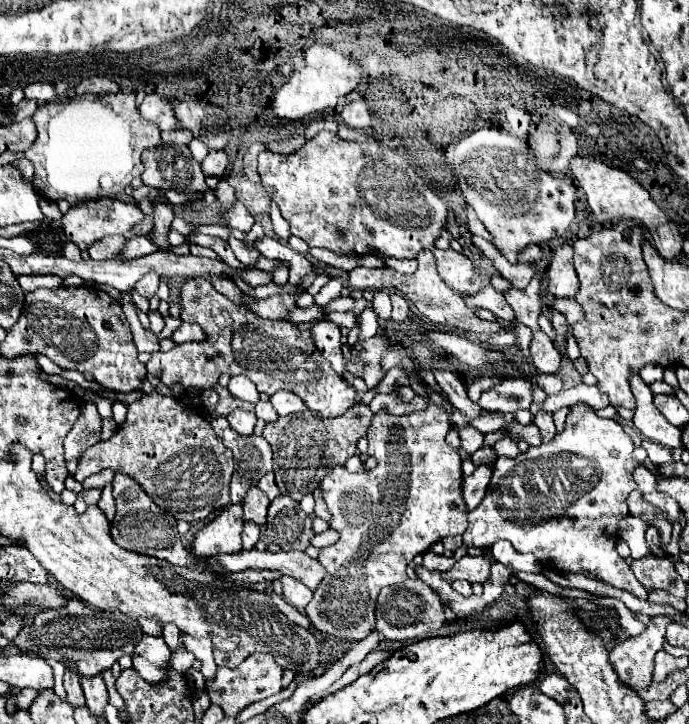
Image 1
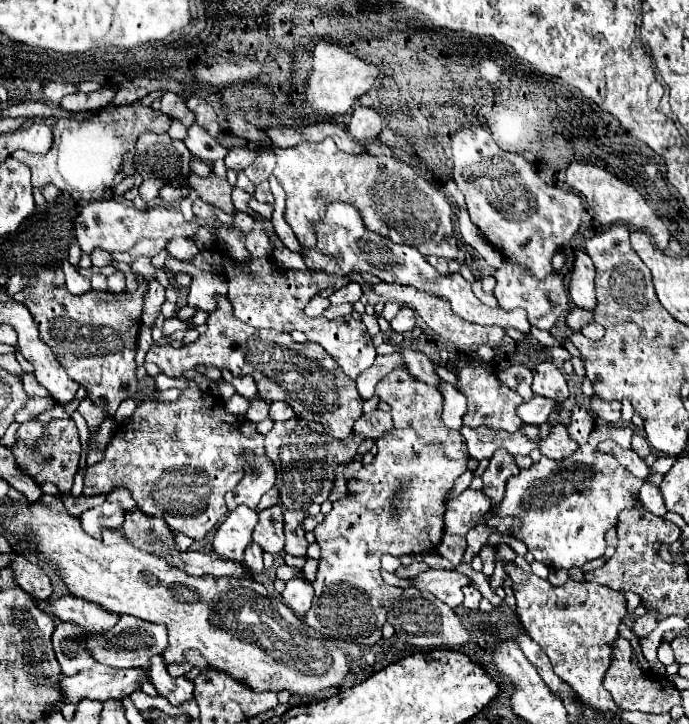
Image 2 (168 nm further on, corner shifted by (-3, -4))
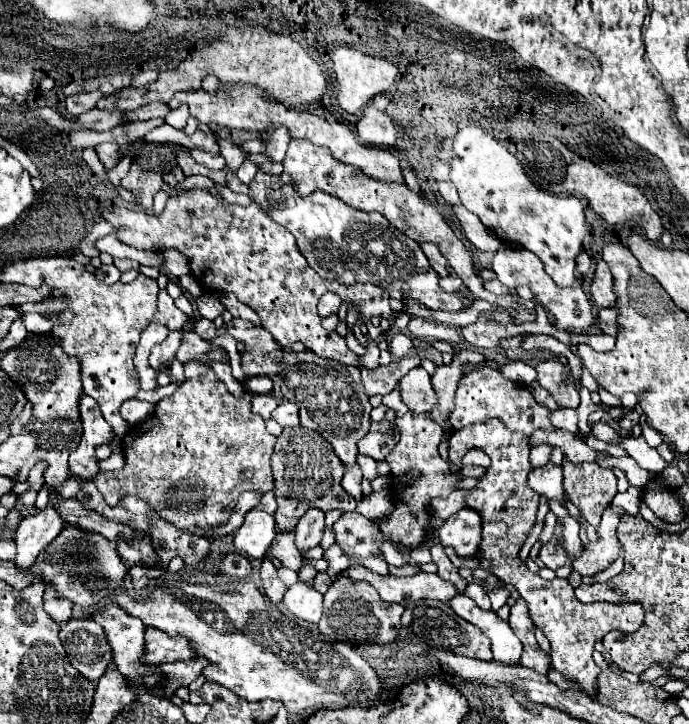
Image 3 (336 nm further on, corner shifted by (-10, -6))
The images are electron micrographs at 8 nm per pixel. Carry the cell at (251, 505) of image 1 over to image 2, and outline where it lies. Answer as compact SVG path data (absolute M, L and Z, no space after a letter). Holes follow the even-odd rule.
M275 505L259 511L259 523L253 531L253 541L271 555L279 555L285 545L283 535L283 505Z

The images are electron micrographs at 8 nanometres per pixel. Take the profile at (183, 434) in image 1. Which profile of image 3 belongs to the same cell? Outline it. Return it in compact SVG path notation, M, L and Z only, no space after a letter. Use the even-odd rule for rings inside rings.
M214 371L196 379L184 381L174 395L164 397L156 403L156 411L150 419L134 425L122 443L126 463L118 471L94 475L98 491L104 495L108 505L118 505L124 495L136 495L144 499L162 519L192 535L206 535L212 539L212 531L222 527L238 501L242 491L270 491L272 481L271 456L276 437L266 431L266 423L260 415L250 411L250 403L236 399Z

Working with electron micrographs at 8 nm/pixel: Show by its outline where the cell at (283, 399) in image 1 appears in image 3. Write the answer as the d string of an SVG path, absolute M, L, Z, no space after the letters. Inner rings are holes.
M282 401L276 411L272 413L272 419L278 421L282 427L294 427L300 425L298 421L298 405L290 403L290 401Z

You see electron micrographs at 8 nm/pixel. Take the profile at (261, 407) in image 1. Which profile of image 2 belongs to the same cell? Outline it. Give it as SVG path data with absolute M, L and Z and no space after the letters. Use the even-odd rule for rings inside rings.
M257 397L257 399L253 399L253 401L251 401L251 405L249 405L249 409L247 409L245 417L247 417L249 421L257 423L257 421L267 419L267 413L269 413L269 403Z

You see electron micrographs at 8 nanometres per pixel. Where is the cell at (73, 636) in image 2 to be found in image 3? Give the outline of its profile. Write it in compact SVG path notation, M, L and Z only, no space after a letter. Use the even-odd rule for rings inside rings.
M70 619L60 627L60 639L74 669L96 681L112 661L112 649L102 627L90 619Z

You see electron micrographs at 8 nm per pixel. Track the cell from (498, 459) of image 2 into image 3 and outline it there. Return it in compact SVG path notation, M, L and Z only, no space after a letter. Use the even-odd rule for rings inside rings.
M498 419L490 423L476 423L450 435L450 461L460 461L470 450L470 445L484 449L492 459L488 473L480 477L478 485L472 489L472 495L466 501L466 507L480 511L482 515L482 567L492 569L500 581L512 583L520 597L528 603L530 619L550 641L552 667L562 671L566 679L574 679L574 683L578 683L584 693L594 695L594 683L598 683L598 665L592 657L594 643L612 629L638 629L644 619L642 605L634 601L586 605L576 599L574 589L566 579L556 577L552 581L544 581L540 575L530 573L526 563L518 559L518 551L526 541L528 531L534 527L538 509L538 495L526 483L528 473L532 471L528 463L528 435L510 433Z

